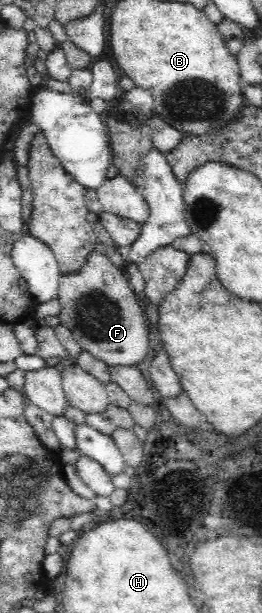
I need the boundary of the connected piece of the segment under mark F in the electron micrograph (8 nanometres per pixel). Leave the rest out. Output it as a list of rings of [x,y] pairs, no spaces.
[[[94,250],[76,273],[61,277],[57,291],[61,324],[72,332],[84,351],[103,361],[109,368],[136,366],[151,353],[148,350],[148,320],[143,303],[136,299],[136,295],[124,269],[114,266],[108,256]]]

